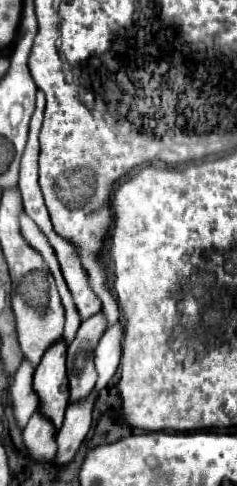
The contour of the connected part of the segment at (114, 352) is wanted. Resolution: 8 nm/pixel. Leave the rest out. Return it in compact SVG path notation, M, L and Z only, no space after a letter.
M115 323L109 331L105 331L105 335L101 337L99 345L93 351L95 371L97 371L95 391L101 391L119 367L119 361L121 361L121 335L123 335L123 327L121 327L121 323Z

